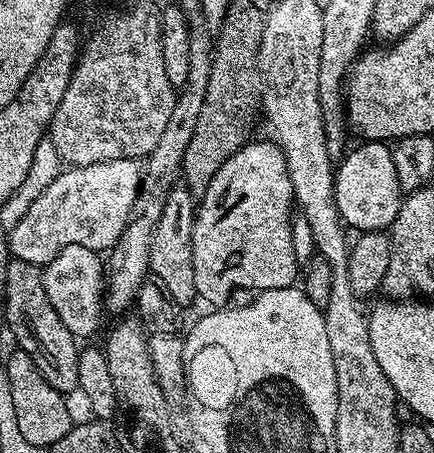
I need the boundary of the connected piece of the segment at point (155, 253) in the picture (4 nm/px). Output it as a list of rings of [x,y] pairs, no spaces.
[[[173,187],[168,196],[166,207],[162,211],[162,219],[158,219],[158,231],[154,231],[154,243],[150,247],[151,276],[162,279],[162,283],[170,290],[174,303],[188,307],[191,301],[197,300],[194,287],[194,251],[192,236],[198,205],[192,192],[183,187]]]

